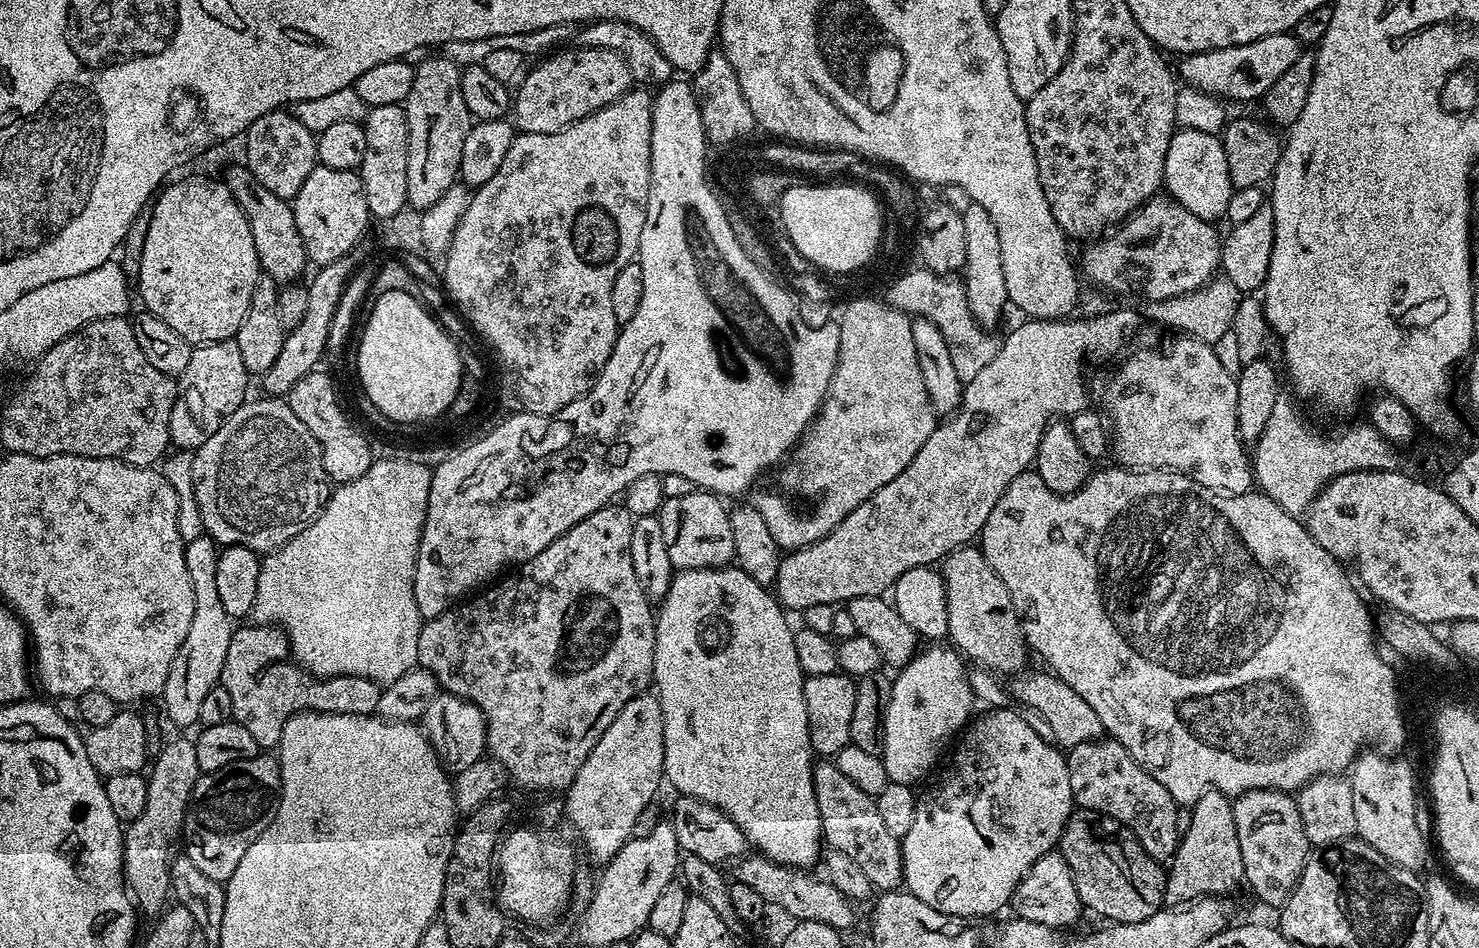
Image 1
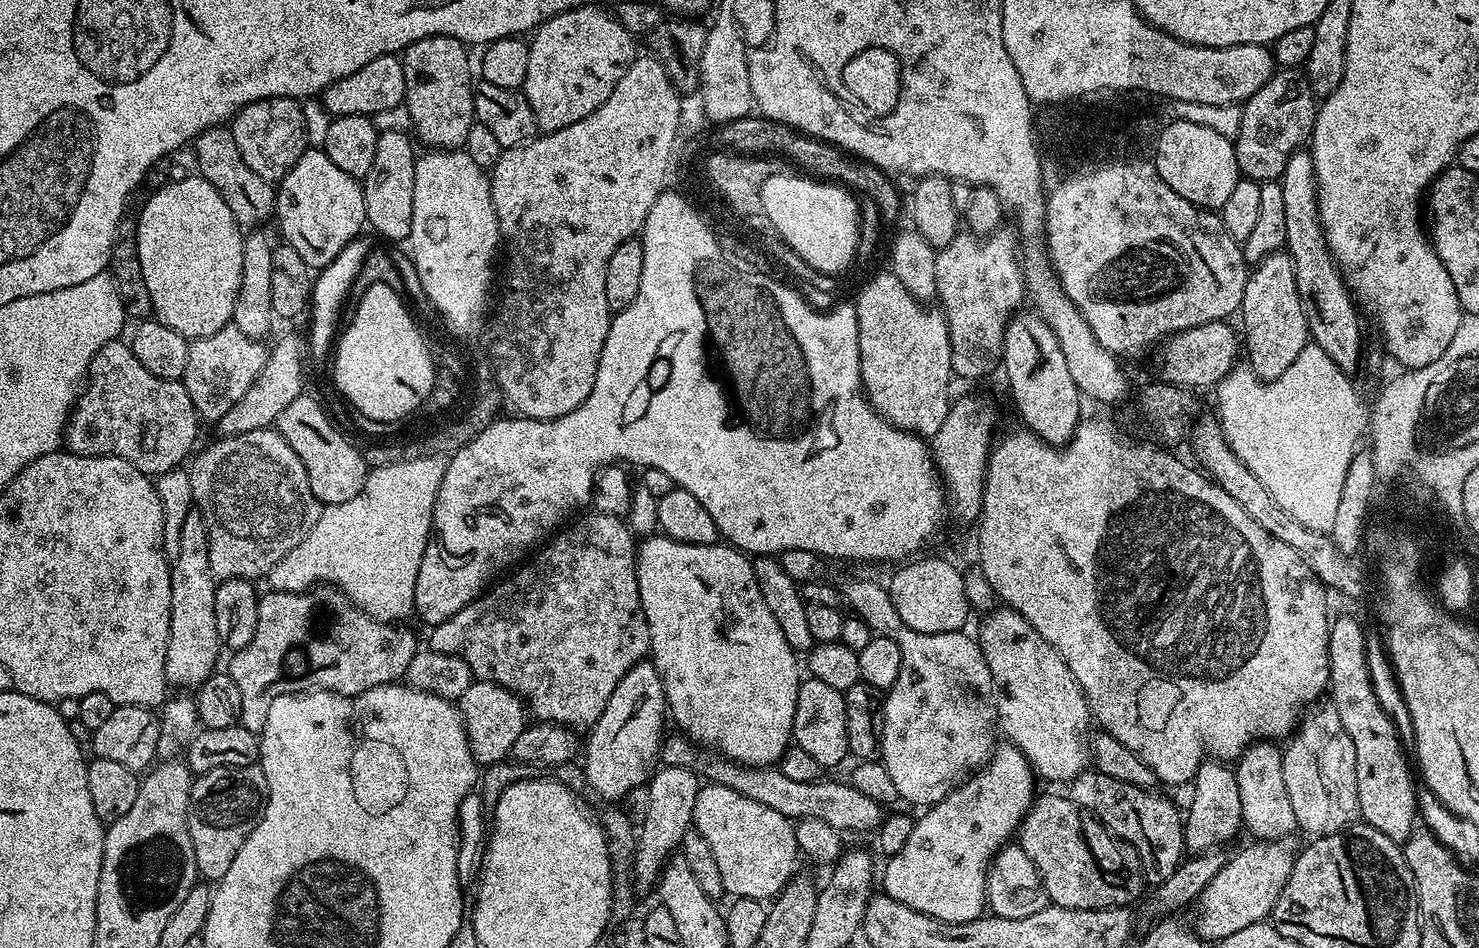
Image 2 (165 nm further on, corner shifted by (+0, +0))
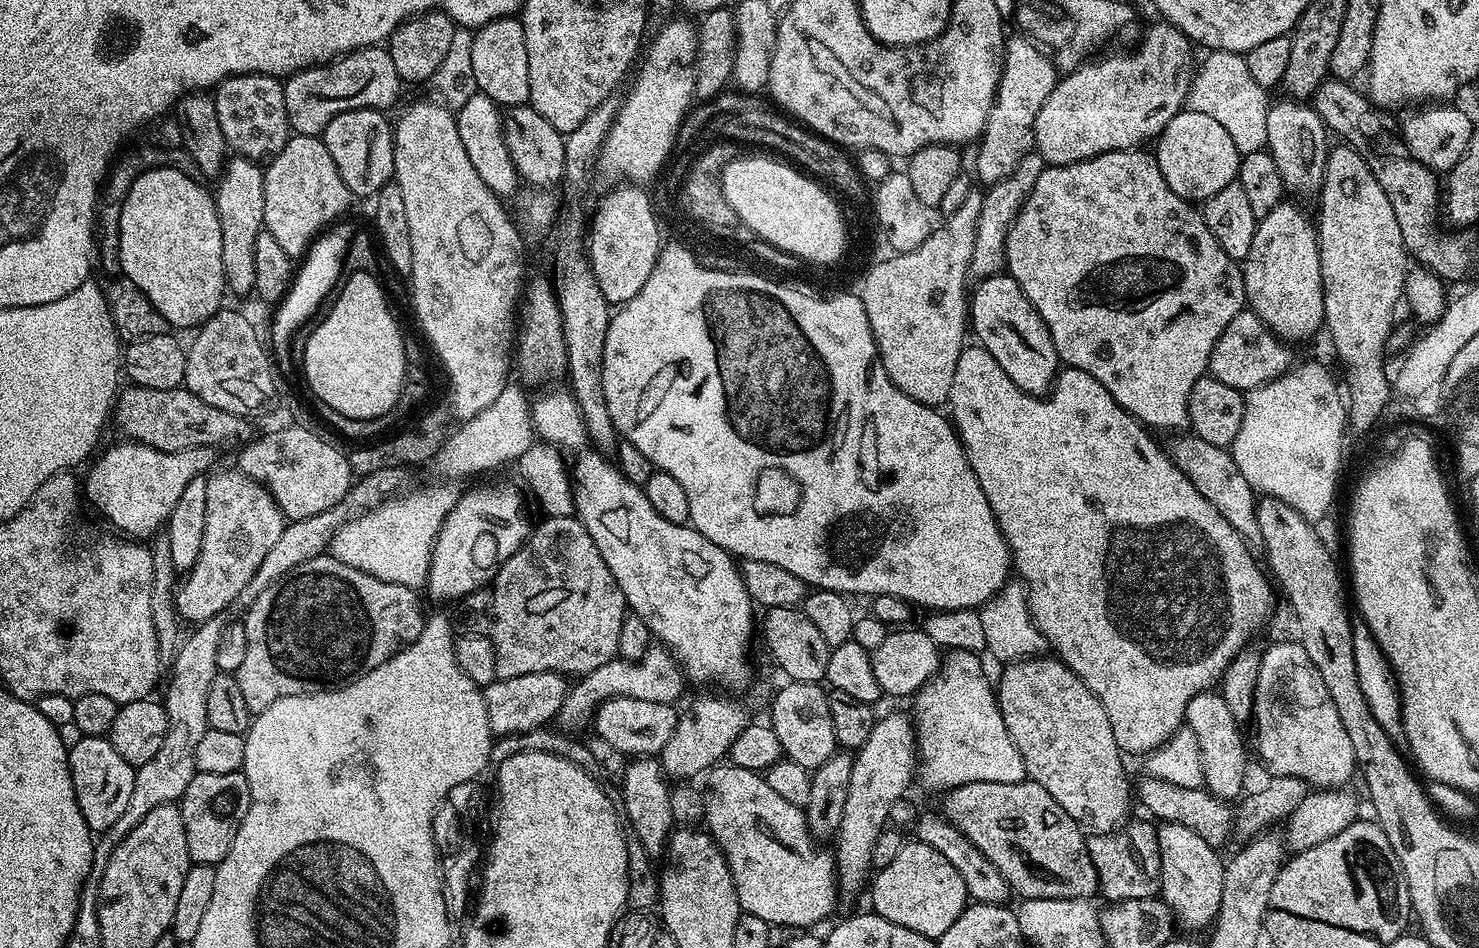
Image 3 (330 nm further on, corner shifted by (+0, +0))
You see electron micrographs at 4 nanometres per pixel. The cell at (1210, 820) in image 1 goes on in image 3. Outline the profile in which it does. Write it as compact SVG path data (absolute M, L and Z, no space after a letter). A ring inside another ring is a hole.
M1219 691L1200 692L1194 698L1190 698L1184 718L1186 727L1194 734L1194 738L1198 738L1197 753L1204 771L1203 787L1218 798L1235 801L1245 791L1244 771L1248 768L1250 748L1249 745L1248 748L1244 745L1244 736L1240 733L1241 725L1234 718L1230 706L1226 706Z

